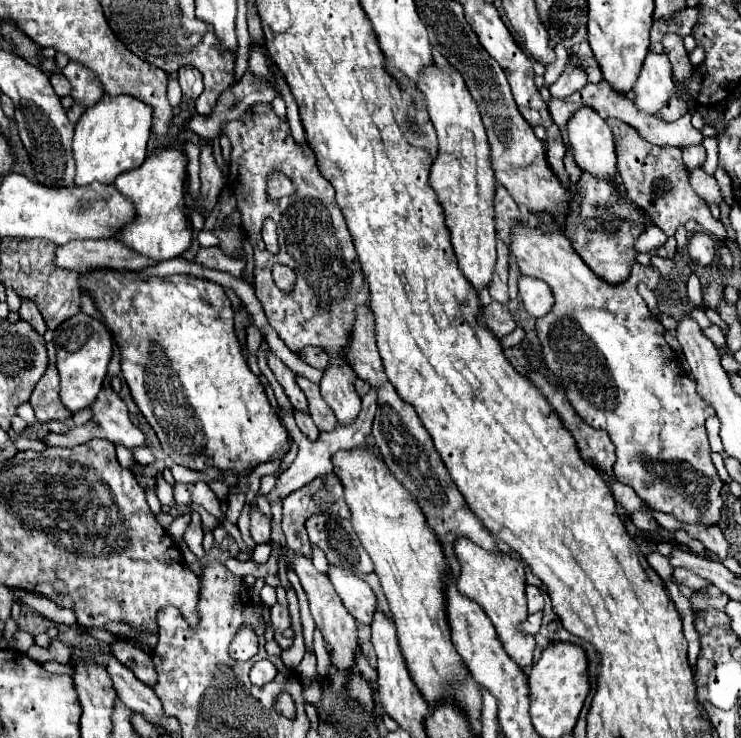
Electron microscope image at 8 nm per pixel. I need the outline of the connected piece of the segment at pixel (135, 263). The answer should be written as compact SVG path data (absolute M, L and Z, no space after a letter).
M78 240L68 242L66 246L58 246L54 266L68 268L76 272L90 272L96 268L112 268L112 270L146 270L156 266L158 260L136 254L120 240Z

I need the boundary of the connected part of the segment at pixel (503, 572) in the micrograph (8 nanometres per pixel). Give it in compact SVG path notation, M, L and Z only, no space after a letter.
M460 538L454 546L458 562L462 566L462 574L456 582L456 588L462 596L474 600L490 618L490 622L494 624L508 656L520 666L526 668L532 664L532 652L534 652L536 642L532 635L522 634L520 622L526 620L528 610L526 610L526 578L524 578L524 568L522 564L508 556L508 554L492 554L482 550L480 546L468 542L466 538Z

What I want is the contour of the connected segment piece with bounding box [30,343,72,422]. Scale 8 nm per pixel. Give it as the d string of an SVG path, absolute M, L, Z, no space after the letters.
M46 343L46 349L50 360L50 366L46 370L46 374L42 376L42 380L38 382L38 386L34 388L32 396L30 396L30 404L36 412L36 420L38 422L50 422L50 420L68 420L72 416L70 410L66 410L66 406L60 402L58 398L58 372L56 372L56 349L54 345Z

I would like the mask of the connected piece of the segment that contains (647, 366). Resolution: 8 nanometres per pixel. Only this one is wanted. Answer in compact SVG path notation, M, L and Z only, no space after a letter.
M518 224L518 226L514 228L514 232L512 232L510 254L516 258L516 262L518 262L518 266L520 266L520 272L522 272L524 276L544 280L544 282L550 286L550 290L552 290L552 294L554 294L554 298L556 298L556 304L554 304L554 308L550 310L550 314L546 314L544 318L536 320L536 334L538 334L538 340L540 340L542 366L544 366L550 374L554 374L558 380L562 380L564 392L566 392L566 396L568 396L568 400L570 400L570 404L572 404L572 408L574 408L590 426L594 426L594 428L606 428L606 430L608 430L608 436L610 436L610 440L614 442L614 446L616 446L616 456L618 456L618 460L616 460L616 464L614 464L614 476L616 476L622 484L632 486L632 488L636 490L636 494L638 494L652 510L666 512L666 514L674 516L678 522L684 522L684 524L704 524L704 526L718 524L720 512L722 512L722 506L724 506L722 496L720 496L722 480L720 480L720 476L718 476L718 472L716 472L716 468L714 468L714 464L712 464L712 458L710 458L712 450L710 450L708 436L706 436L706 428L704 428L706 418L716 416L716 412L714 412L714 408L712 408L708 402L704 402L704 400L698 396L698 392L696 392L696 382L688 378L688 374L682 370L680 358L674 354L674 350L672 350L672 348L668 346L668 342L664 340L664 326L662 326L656 318L652 318L652 314L650 314L650 310L648 310L644 298L642 298L642 296L638 294L638 290L636 290L636 284L638 284L638 282L646 282L646 284L650 284L650 282L660 282L660 280L662 280L660 272L658 272L654 266L642 266L642 264L636 262L636 264L632 266L632 274L630 274L624 282L620 282L620 284L608 284L608 282L604 282L602 278L598 278L598 276L586 266L586 262L578 256L578 252L572 248L570 240L568 240L566 236L562 236L560 232L544 234L542 230L528 228L528 226L524 226L524 224Z

